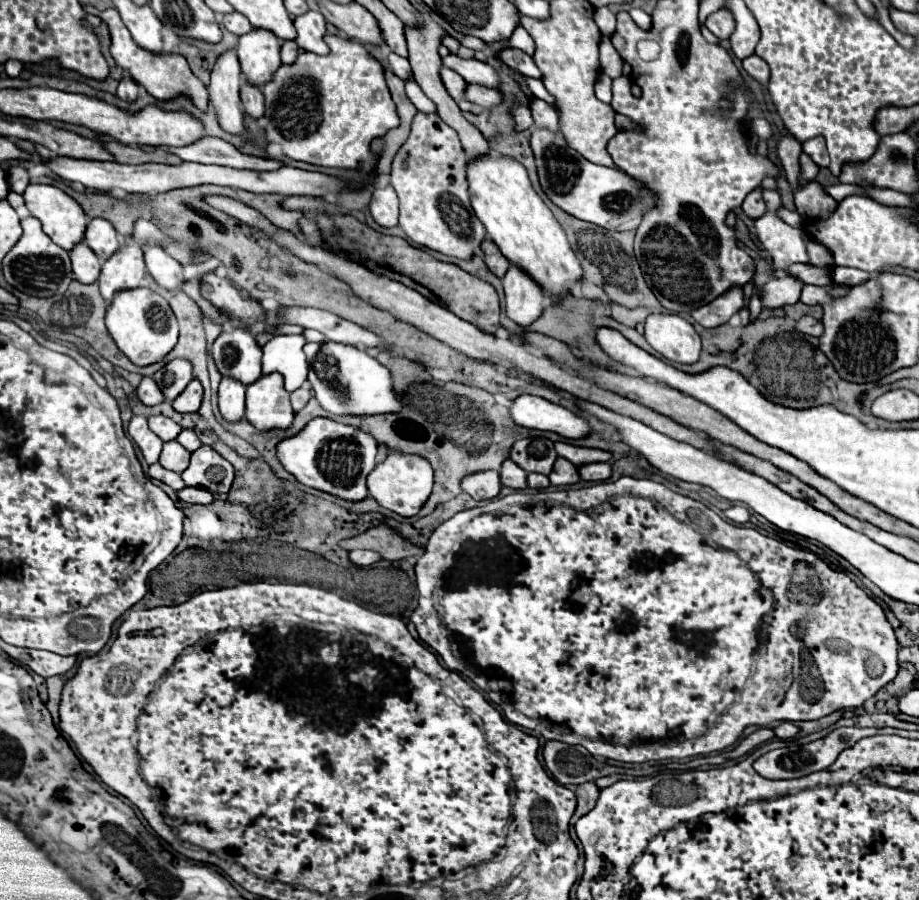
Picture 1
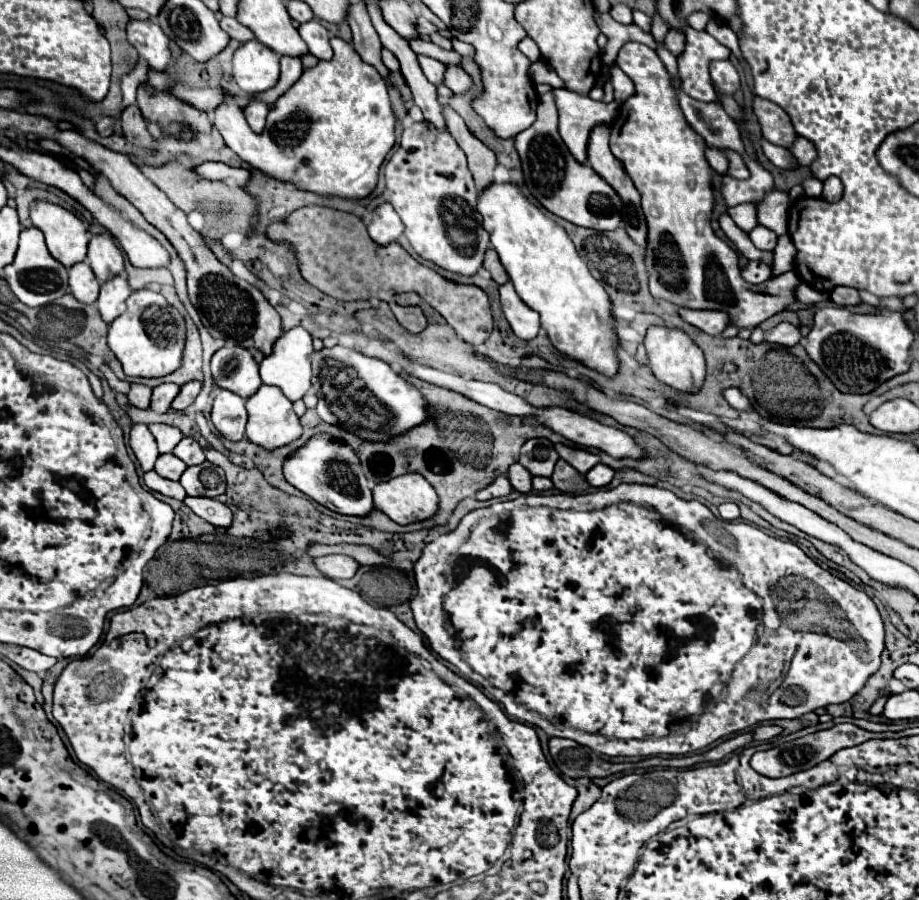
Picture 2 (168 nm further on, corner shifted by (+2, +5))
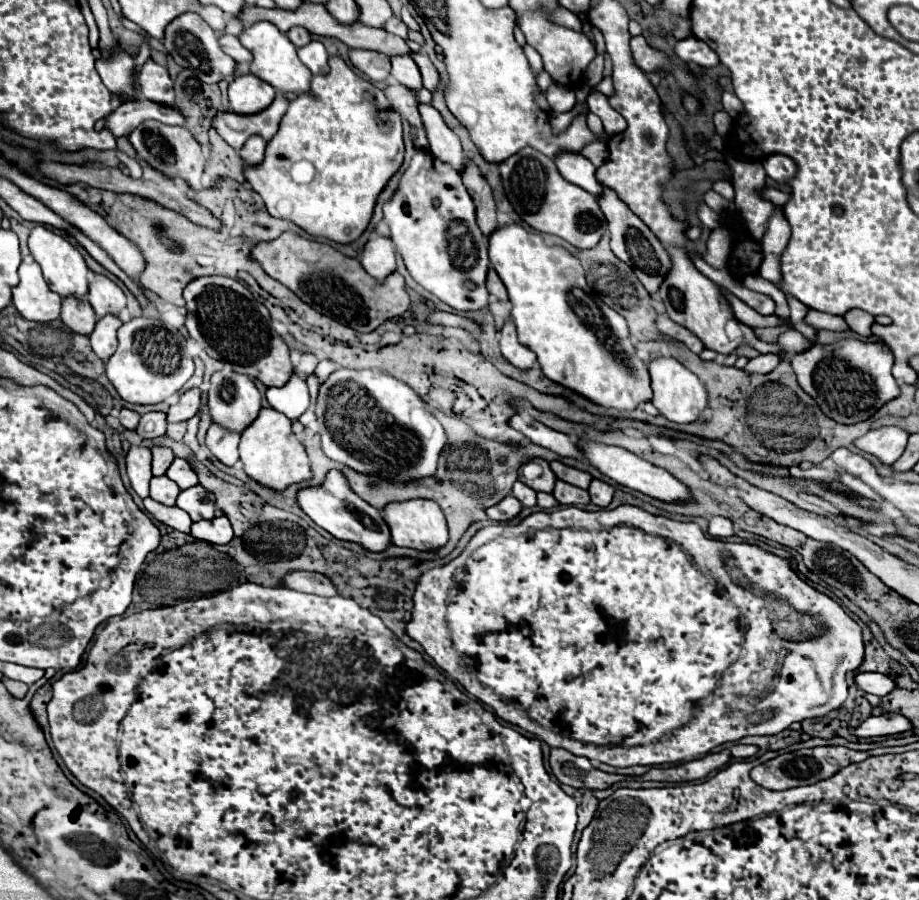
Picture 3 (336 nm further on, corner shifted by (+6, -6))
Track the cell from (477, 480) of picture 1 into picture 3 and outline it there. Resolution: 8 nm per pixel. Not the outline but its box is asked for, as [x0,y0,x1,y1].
[485,496,521,522]

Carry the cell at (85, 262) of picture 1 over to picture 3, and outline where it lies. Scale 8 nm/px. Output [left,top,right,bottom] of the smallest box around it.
[61,296,97,334]

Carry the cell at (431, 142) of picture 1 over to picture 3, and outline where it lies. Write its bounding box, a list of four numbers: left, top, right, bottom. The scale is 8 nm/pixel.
[383,150,489,312]

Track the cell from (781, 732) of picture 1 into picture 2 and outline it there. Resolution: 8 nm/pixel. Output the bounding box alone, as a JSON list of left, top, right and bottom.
[753,725,781,741]

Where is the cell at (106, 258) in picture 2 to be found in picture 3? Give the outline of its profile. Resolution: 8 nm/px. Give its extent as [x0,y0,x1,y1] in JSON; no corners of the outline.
[87,272,125,316]

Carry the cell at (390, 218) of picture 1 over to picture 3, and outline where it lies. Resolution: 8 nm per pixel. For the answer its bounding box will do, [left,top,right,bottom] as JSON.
[361,234,395,282]

